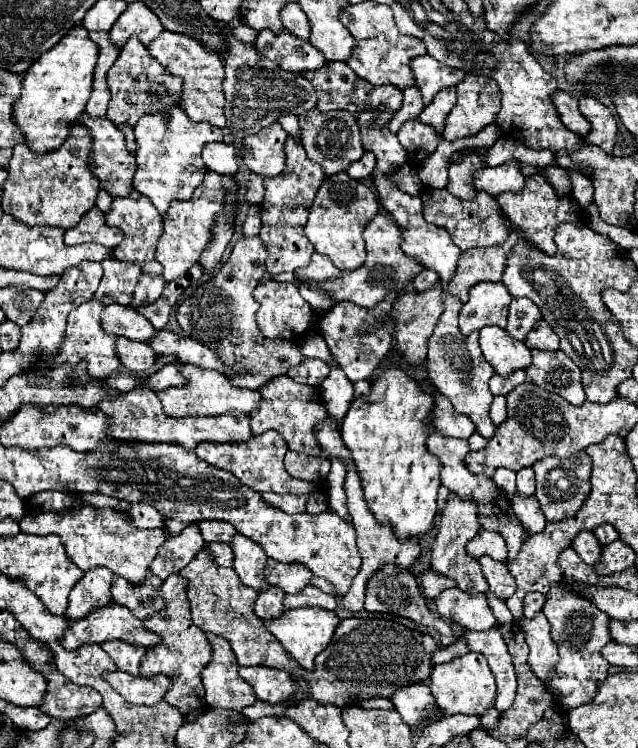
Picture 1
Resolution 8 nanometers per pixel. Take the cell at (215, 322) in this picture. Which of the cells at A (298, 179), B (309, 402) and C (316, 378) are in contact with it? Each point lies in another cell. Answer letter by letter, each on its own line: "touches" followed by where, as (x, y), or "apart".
A: touches (265, 251)
B: touches (271, 379)
C: touches (295, 366)

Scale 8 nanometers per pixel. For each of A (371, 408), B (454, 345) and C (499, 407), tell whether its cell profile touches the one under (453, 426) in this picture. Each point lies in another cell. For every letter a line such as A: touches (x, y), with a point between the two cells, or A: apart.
A: touches (432, 406)
B: touches (455, 409)
C: apart

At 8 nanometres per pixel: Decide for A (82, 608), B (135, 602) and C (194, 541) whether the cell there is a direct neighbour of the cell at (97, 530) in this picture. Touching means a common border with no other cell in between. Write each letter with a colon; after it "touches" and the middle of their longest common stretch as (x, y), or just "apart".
A: touches (100, 566)
B: touches (130, 581)
C: touches (156, 553)

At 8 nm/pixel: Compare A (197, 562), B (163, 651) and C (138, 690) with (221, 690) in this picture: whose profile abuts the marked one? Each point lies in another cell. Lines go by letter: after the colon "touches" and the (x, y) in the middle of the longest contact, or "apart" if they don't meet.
A: touches (228, 644)
B: touches (204, 667)
C: apart

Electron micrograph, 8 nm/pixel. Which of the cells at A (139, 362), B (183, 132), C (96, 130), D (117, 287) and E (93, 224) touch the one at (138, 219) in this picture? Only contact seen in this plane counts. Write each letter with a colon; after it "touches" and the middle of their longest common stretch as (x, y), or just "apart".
A: apart
B: touches (148, 200)
C: touches (124, 195)
D: touches (128, 262)
E: touches (116, 228)

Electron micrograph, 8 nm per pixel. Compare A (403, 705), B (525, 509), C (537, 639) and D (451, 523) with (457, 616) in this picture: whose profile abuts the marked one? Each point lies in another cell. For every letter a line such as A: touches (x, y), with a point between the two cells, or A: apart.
A: apart
B: apart
C: apart
D: touches (486, 599)

